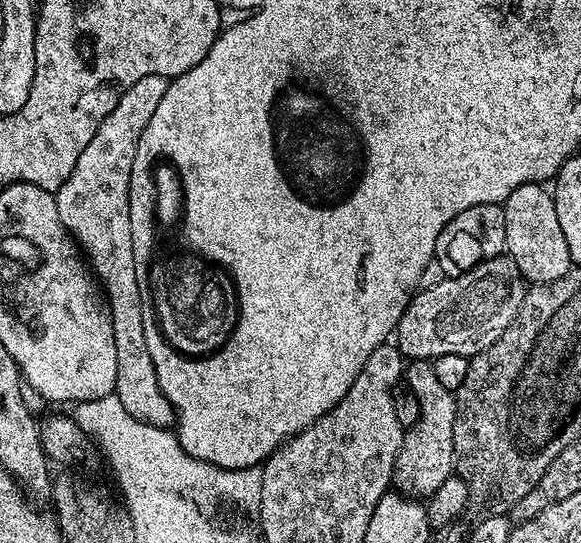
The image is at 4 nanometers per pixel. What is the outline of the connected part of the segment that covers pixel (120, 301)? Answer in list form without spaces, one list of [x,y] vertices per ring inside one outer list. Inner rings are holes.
[[[145,76],[126,87],[120,93],[113,112],[99,122],[93,140],[85,144],[85,152],[77,158],[69,180],[65,180],[65,184],[61,184],[53,194],[61,224],[89,259],[90,269],[105,295],[113,340],[117,344],[117,380],[113,393],[120,398],[126,412],[137,420],[161,427],[172,425],[173,407],[159,388],[159,378],[147,351],[133,256],[133,228],[129,228],[129,180],[137,156],[137,144],[153,112],[157,112],[157,104],[161,104],[165,97],[168,85],[168,79],[161,76]]]

